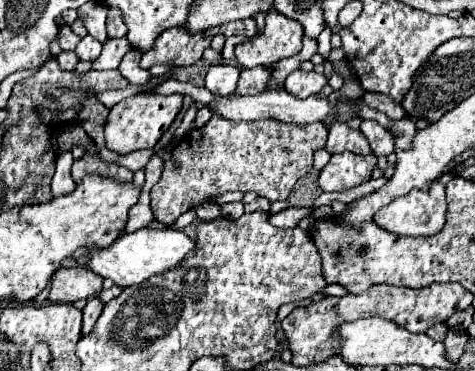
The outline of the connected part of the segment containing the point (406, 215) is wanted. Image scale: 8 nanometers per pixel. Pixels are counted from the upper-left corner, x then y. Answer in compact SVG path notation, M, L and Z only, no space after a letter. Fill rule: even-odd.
M436 181L430 191L420 191L412 189L408 195L398 197L396 201L388 203L376 213L376 225L380 225L386 231L398 233L398 235L408 235L408 237L430 237L436 235L444 223L446 223L446 197L444 197L444 185Z

